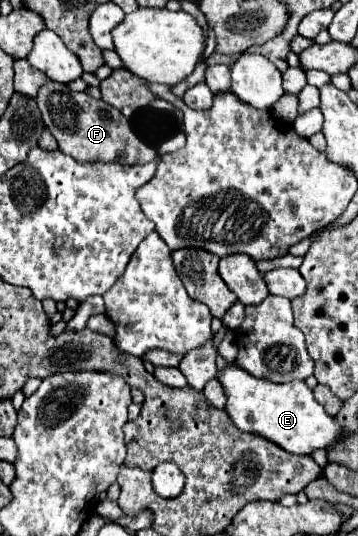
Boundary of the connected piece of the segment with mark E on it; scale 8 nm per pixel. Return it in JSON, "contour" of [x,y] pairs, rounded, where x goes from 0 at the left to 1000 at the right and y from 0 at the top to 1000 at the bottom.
{"contour":[[[634,681],[606,692],[606,707],[628,726],[634,756],[628,767],[679,808],[729,812],[807,845],[869,845],[880,838],[913,838],[936,830],[953,812],[953,797],[925,774],[880,748],[874,729],[846,711],[813,715],[757,715],[746,707],[718,707],[701,696],[668,688],[662,681]]]}

